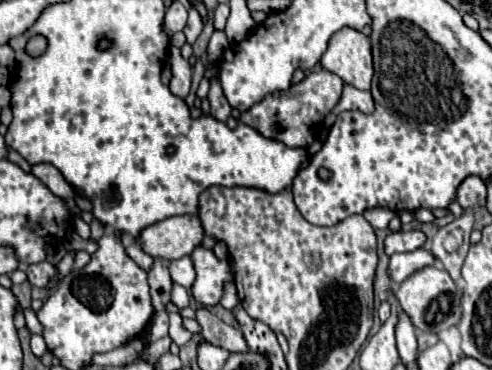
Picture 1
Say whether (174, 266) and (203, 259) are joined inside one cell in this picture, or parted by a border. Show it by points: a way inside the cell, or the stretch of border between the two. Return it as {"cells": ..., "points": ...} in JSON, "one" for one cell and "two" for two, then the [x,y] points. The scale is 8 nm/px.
{"cells":"two","points":[[189,290],[192,287],[194,280],[196,279],[196,271],[192,259],[190,258],[190,255]]}

